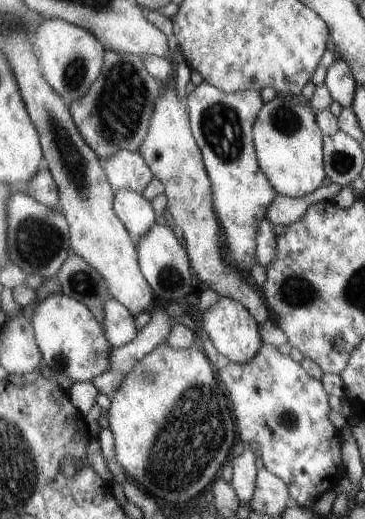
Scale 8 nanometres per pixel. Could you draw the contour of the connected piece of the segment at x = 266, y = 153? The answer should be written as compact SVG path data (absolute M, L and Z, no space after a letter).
M278 95L264 103L252 127L252 140L259 167L278 194L299 198L323 185L323 179L326 177L323 135L316 124L314 111L302 98Z

